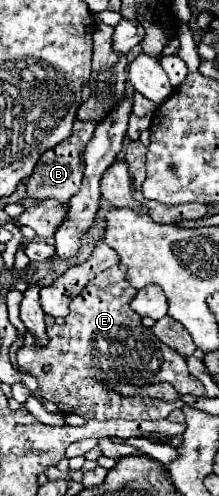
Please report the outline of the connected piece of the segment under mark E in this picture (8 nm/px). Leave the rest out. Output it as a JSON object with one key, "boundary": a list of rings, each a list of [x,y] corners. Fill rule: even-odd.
{"boundary":[[[115,264],[103,274],[95,276],[85,290],[71,300],[69,306],[69,316],[65,318],[65,324],[51,326],[47,328],[49,344],[45,348],[37,346],[23,346],[17,352],[17,364],[19,370],[25,374],[31,374],[39,382],[41,396],[55,402],[63,414],[75,412],[83,418],[95,418],[95,420],[109,420],[109,418],[123,418],[123,420],[161,420],[167,418],[171,410],[183,408],[183,402],[159,402],[159,400],[149,400],[149,398],[123,398],[121,394],[109,390],[105,382],[123,382],[123,384],[155,384],[155,382],[169,382],[175,386],[179,394],[193,394],[193,396],[203,396],[203,384],[193,378],[187,370],[187,362],[183,356],[179,356],[175,350],[165,346],[151,328],[143,326],[141,316],[135,314],[129,306],[131,298],[135,298],[137,288],[127,282],[127,270],[123,264]],[[43,364],[49,364],[51,370],[43,372]]]}

